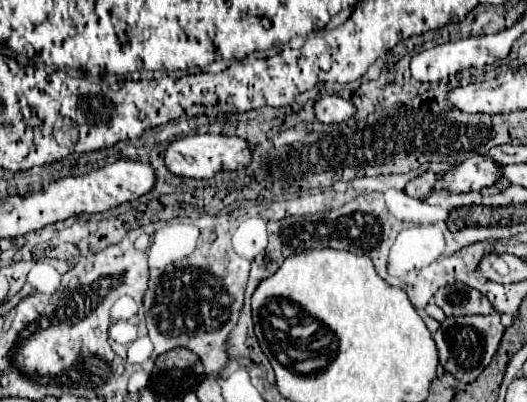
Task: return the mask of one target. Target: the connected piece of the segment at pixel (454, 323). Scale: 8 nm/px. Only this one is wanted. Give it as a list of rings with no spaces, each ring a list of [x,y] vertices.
[[[468,315],[468,317],[448,317],[444,323],[440,323],[440,329],[434,333],[434,341],[440,351],[440,365],[444,371],[452,373],[456,381],[472,383],[478,379],[478,375],[488,367],[492,361],[500,339],[502,339],[504,327],[500,323],[498,315]]]

